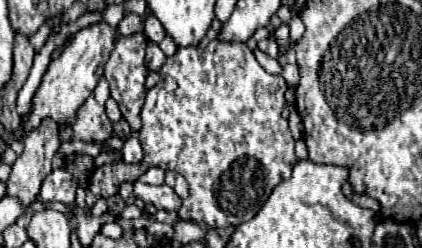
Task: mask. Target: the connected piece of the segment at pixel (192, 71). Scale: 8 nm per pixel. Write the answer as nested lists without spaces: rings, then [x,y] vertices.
[[[210,40],[206,46],[180,46],[166,58],[160,80],[148,90],[142,106],[140,142],[148,166],[174,170],[190,184],[190,196],[178,212],[182,220],[198,220],[210,228],[238,226],[258,214],[276,184],[290,178],[298,158],[288,122],[280,114],[286,104],[286,88],[284,78],[280,74],[268,74],[242,42],[222,44]]]

